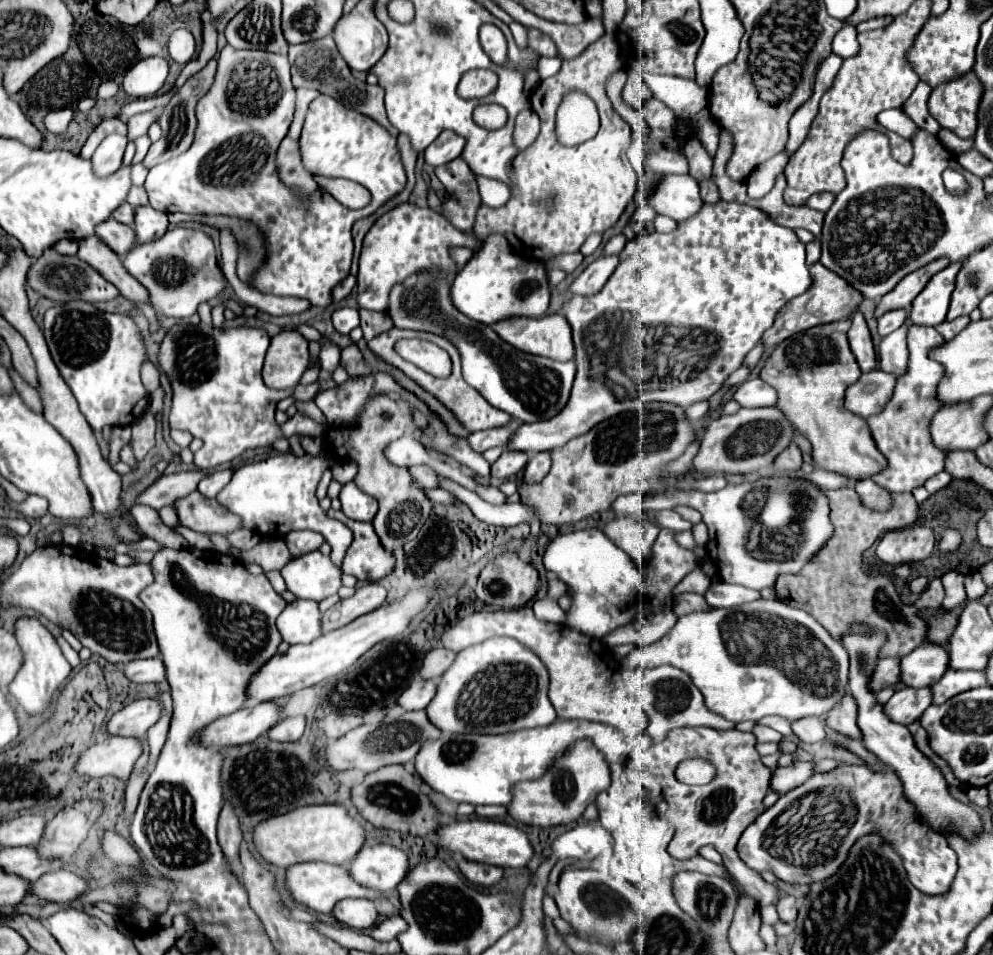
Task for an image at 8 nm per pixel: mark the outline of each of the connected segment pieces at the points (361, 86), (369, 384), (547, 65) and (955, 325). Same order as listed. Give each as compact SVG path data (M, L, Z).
M331 36L321 38L317 42L291 46L289 48L289 64L291 64L291 78L293 78L295 88L301 88L301 86L303 88L315 88L321 94L337 98L339 102L343 102L343 106L357 110L369 118L375 118L375 122L385 126L389 132L395 132L387 120L387 114L385 114L385 106L383 106L383 94L385 92L381 88L369 88L365 82L359 82L355 76L351 76L351 70L341 60L341 54L337 52L337 46L335 46Z
M375 372L367 376L347 378L343 384L319 392L313 398L313 402L325 414L329 426L343 426L355 424L357 414L361 412L371 394L385 394L385 392L395 392L399 396L399 402L403 402L405 392L403 386L397 384L391 374Z
M539 58L539 62L537 62L537 72L541 78L549 78L549 76L557 74L559 68L561 68L559 58Z
M959 316L959 318L955 318L955 320L951 320L951 322L941 322L939 326L935 326L937 328L937 332L945 338L945 340L949 340L949 338L953 338L955 334L959 334L967 324L969 324L971 320L969 320L969 316Z

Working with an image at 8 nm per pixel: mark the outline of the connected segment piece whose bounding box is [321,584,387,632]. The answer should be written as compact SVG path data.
M367 584L367 586L357 588L357 592L351 598L339 600L335 606L331 606L323 614L321 632L337 630L341 626L347 626L355 618L373 612L375 608L385 604L385 596L387 596L387 592L379 584Z

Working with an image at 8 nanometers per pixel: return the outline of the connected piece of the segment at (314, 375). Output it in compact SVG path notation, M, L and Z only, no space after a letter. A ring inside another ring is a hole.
M313 344L313 366L305 370L305 374L303 374L303 378L299 382L311 384L311 382L315 382L319 378L319 372L321 372L321 366L319 366L319 344Z

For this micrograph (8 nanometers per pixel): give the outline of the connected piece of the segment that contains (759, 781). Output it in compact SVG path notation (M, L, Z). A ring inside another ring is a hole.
M681 728L671 730L663 742L649 748L653 756L653 774L663 786L663 796L669 804L669 816L675 824L675 836L671 838L667 852L677 860L687 860L697 856L699 848L705 844L715 846L723 856L729 876L745 894L757 898L759 904L775 904L777 890L773 884L767 884L755 870L749 870L735 846L741 832L763 814L763 798L769 792L769 774L771 770L763 766L761 756L755 750L755 736L751 732L739 730L713 730L713 728ZM687 758L707 758L715 764L717 776L707 786L687 786L677 782L675 768Z

